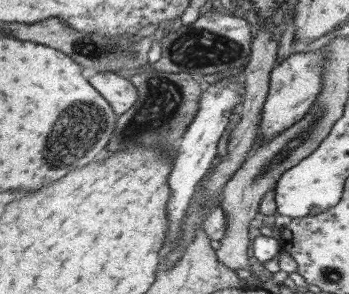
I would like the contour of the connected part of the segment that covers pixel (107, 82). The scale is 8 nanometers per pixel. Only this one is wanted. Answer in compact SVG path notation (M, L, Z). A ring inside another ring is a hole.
M103 71L90 77L89 82L111 105L117 116L126 113L136 103L137 89L128 77L122 77L116 72Z

